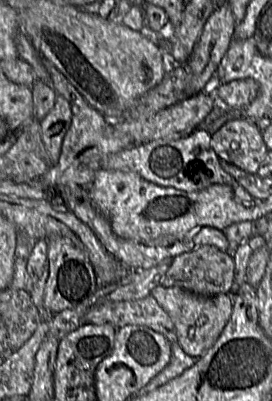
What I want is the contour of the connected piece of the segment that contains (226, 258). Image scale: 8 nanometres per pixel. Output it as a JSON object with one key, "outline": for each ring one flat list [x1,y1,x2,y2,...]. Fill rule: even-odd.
{"outline":[[202,246,197,250,174,257,160,286,180,287,197,295,212,297,218,294,229,294,234,281,235,262,232,255,214,246]]}

